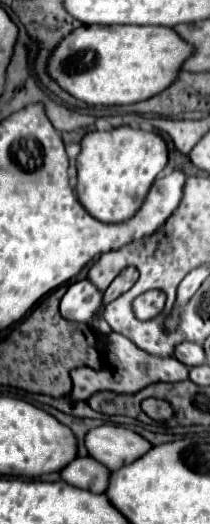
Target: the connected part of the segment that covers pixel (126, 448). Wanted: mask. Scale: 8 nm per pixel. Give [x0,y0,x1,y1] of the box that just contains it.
[85,424,151,470]

